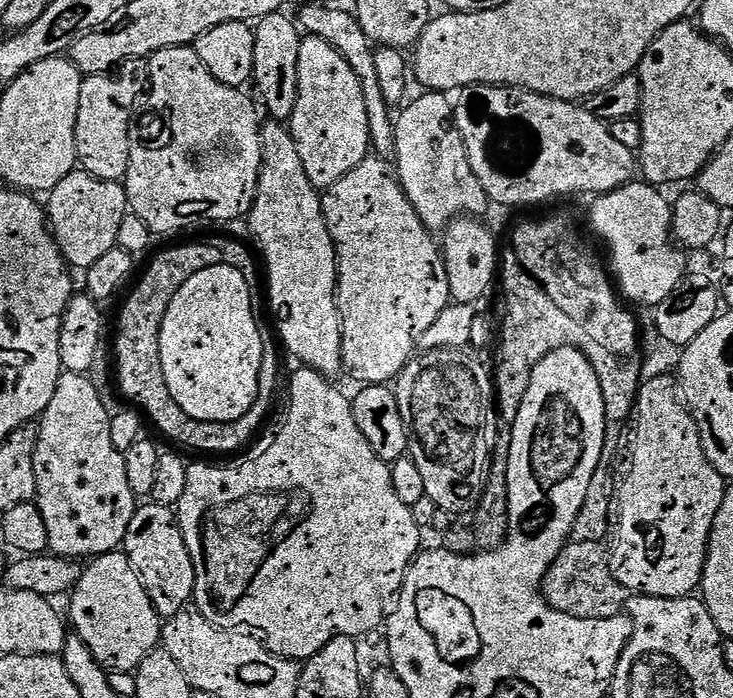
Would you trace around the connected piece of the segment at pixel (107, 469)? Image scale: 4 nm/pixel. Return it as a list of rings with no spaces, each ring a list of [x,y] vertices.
[[[64,372],[58,378],[54,398],[39,417],[40,433],[34,454],[36,495],[34,503],[45,520],[48,548],[57,556],[95,558],[105,552],[115,552],[124,543],[124,535],[130,526],[130,518],[138,507],[138,497],[130,490],[126,478],[124,453],[114,446],[110,426],[112,416],[100,397],[100,392],[88,381],[87,375],[78,372]]]

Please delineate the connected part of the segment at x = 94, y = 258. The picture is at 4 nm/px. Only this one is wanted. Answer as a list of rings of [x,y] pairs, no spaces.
[[[75,170],[66,174],[54,188],[47,193],[46,215],[49,225],[55,235],[60,251],[64,253],[64,259],[73,269],[86,270],[102,258],[102,254],[116,247],[118,242],[118,226],[122,226],[122,218],[129,215],[128,195],[123,183],[118,180],[103,180],[94,178],[89,172]]]

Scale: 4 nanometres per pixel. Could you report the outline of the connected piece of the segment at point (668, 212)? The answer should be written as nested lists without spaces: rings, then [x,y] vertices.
[[[647,182],[623,184],[612,192],[606,192],[595,197],[592,204],[592,228],[608,243],[608,252],[612,255],[612,268],[615,283],[625,297],[629,296],[636,304],[661,304],[685,279],[685,253],[674,243],[672,238],[672,209],[670,200],[663,196],[659,187]]]

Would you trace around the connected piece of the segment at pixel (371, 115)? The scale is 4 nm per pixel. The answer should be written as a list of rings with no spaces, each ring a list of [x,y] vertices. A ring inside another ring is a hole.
[[[308,4],[298,15],[298,24],[307,35],[317,36],[330,46],[334,46],[350,62],[350,70],[358,74],[362,86],[362,98],[366,102],[366,114],[368,115],[368,139],[370,148],[375,155],[383,160],[391,161],[396,154],[396,126],[393,113],[389,104],[382,98],[382,86],[378,86],[378,70],[374,66],[376,48],[372,40],[362,30],[360,23],[356,21],[355,11],[344,8],[327,8],[324,4]]]

